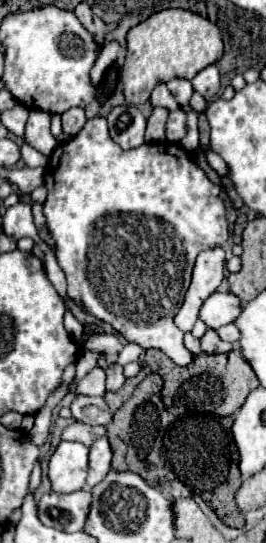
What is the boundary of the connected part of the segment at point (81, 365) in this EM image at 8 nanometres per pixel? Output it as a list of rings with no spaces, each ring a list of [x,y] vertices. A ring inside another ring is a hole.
[[[84,349],[84,351],[80,353],[80,357],[78,357],[78,361],[76,361],[76,381],[70,385],[70,391],[74,391],[76,383],[78,383],[86,373],[90,373],[90,371],[96,367],[96,361],[98,361],[100,355],[102,355],[102,353],[88,351],[88,349]]]

